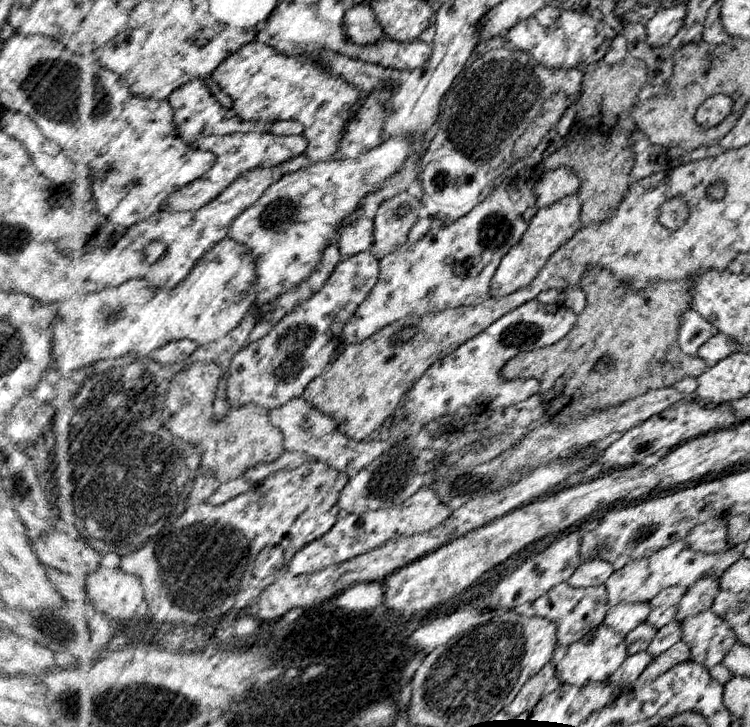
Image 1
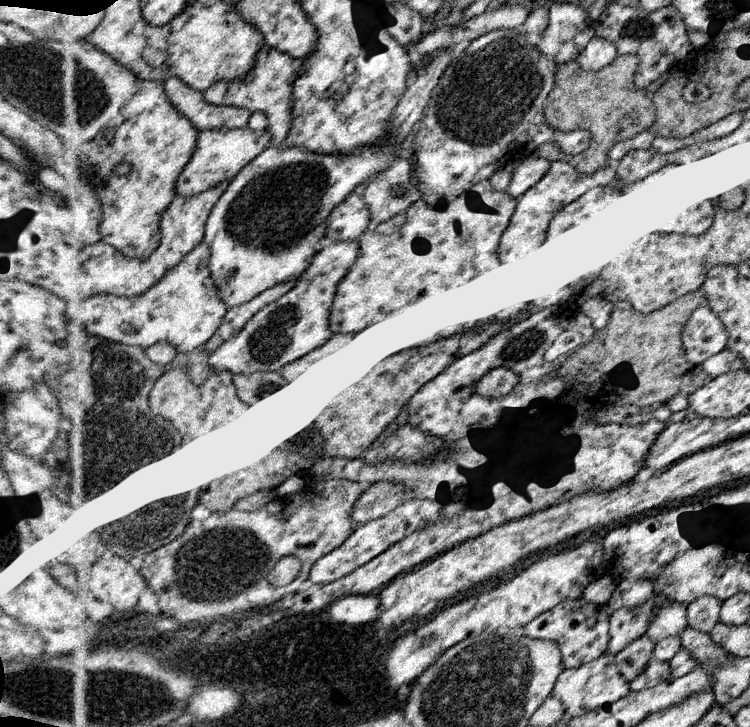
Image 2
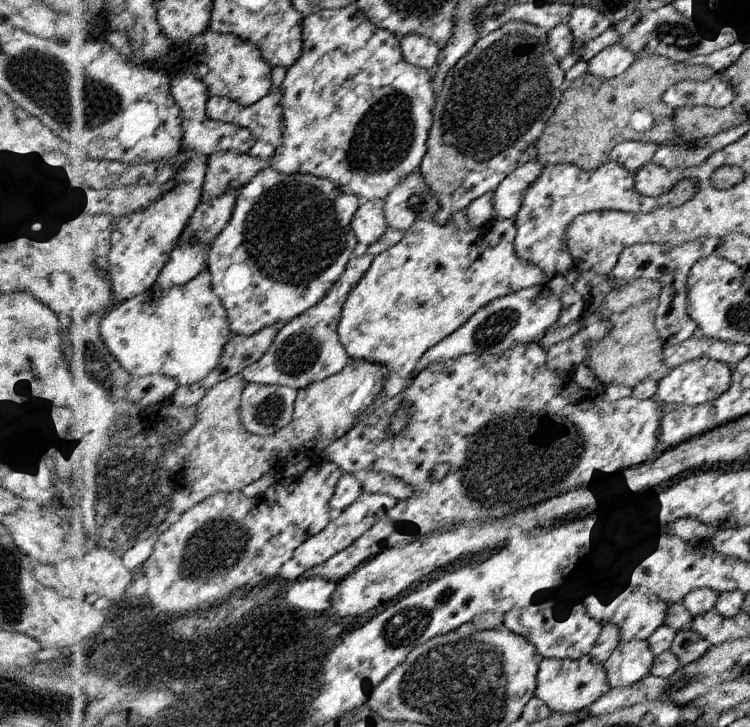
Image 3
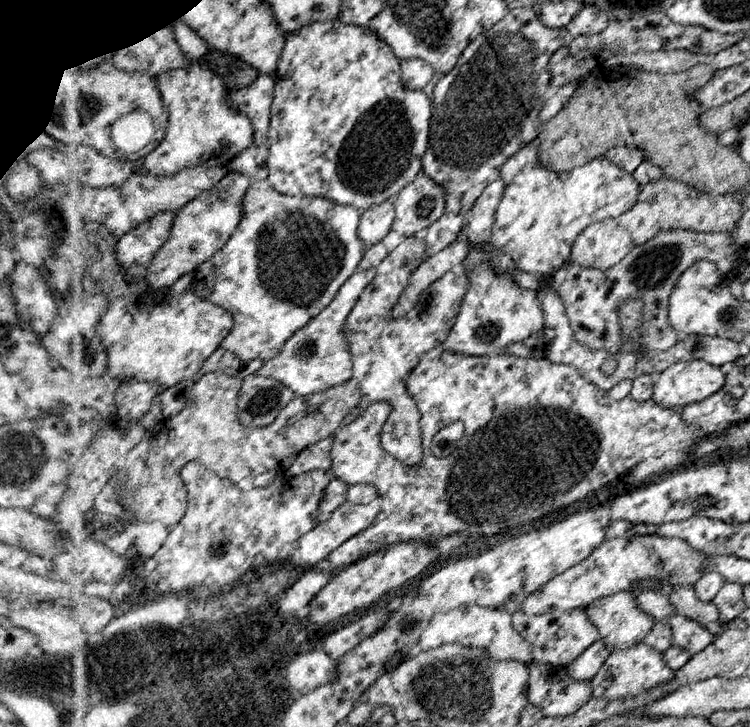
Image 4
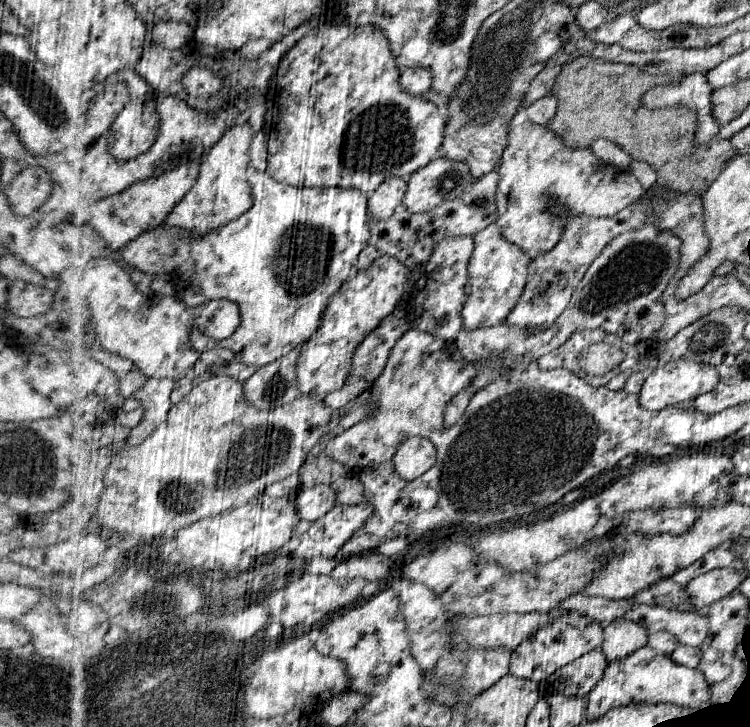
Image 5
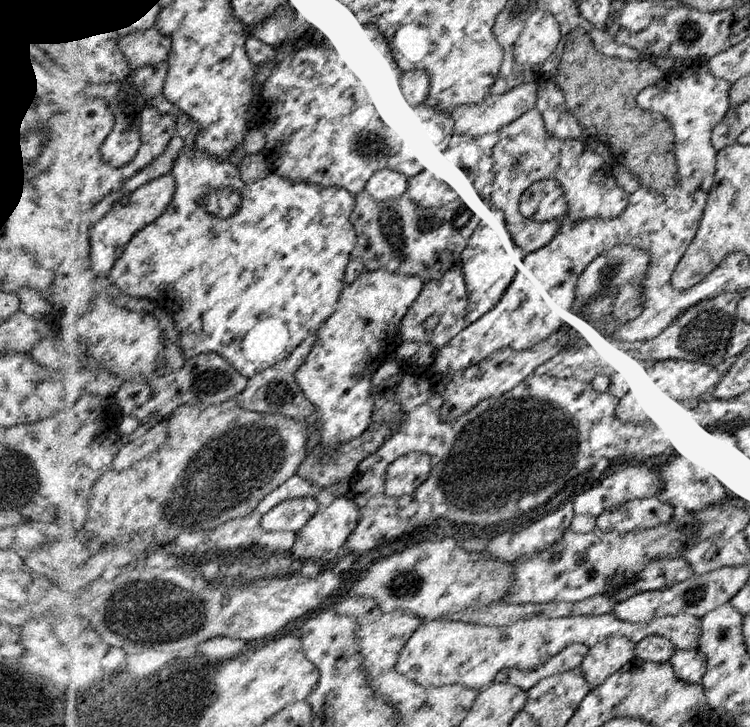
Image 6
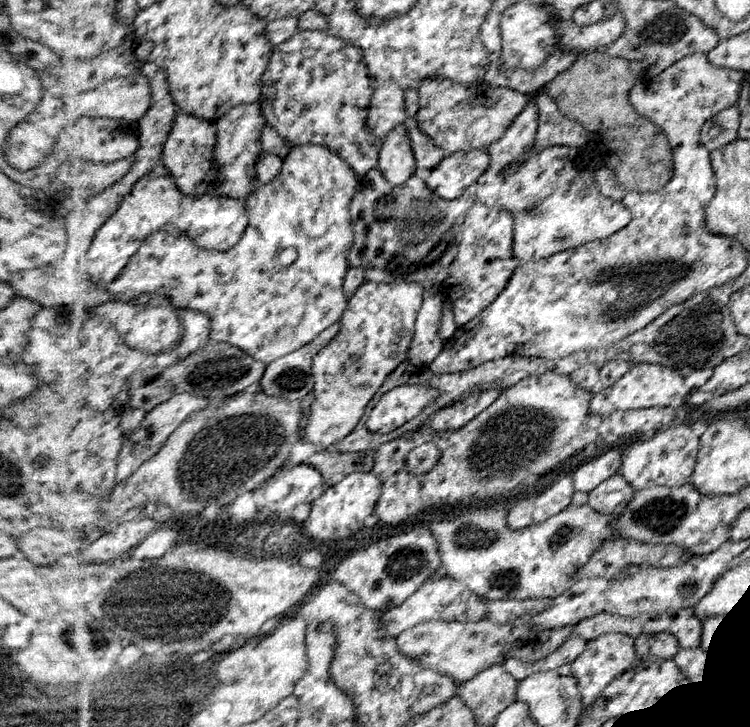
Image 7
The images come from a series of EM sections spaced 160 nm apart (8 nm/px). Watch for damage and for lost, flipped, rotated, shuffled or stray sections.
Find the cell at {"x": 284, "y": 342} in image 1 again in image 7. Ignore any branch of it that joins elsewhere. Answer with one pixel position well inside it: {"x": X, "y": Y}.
{"x": 374, "y": 339}

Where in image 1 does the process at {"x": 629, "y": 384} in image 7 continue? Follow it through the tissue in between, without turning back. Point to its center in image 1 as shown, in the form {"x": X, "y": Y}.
{"x": 731, "y": 380}

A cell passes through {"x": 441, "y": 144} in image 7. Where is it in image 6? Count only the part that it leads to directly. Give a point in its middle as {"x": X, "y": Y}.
{"x": 496, "y": 112}

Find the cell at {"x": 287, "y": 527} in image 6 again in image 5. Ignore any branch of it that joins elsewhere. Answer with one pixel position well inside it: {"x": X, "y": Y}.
{"x": 316, "y": 503}

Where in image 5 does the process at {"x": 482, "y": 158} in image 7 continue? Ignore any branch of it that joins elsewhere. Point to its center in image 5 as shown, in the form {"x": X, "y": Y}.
{"x": 444, "y": 180}

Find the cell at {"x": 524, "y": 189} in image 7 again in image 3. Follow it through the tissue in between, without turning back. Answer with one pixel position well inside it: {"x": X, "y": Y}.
{"x": 548, "y": 208}

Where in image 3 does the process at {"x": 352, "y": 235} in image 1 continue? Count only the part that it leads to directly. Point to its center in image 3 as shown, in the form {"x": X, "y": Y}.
{"x": 369, "y": 224}

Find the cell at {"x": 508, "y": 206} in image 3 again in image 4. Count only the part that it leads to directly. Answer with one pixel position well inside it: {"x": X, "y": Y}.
{"x": 482, "y": 219}

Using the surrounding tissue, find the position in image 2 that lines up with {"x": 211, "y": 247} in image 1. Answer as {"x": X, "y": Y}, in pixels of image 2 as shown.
{"x": 194, "y": 241}

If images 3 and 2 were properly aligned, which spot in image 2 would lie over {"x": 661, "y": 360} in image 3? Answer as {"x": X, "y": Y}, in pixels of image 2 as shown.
{"x": 685, "y": 372}

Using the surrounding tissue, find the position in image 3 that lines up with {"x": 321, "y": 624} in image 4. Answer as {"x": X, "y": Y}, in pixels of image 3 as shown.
{"x": 313, "y": 625}

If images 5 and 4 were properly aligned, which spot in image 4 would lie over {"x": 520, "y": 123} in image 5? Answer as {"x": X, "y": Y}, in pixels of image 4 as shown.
{"x": 514, "y": 131}

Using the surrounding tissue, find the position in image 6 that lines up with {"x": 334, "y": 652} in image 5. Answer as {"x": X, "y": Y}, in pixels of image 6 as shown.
{"x": 324, "y": 662}

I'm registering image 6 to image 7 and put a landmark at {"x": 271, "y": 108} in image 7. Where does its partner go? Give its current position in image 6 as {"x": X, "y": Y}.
{"x": 267, "y": 129}

